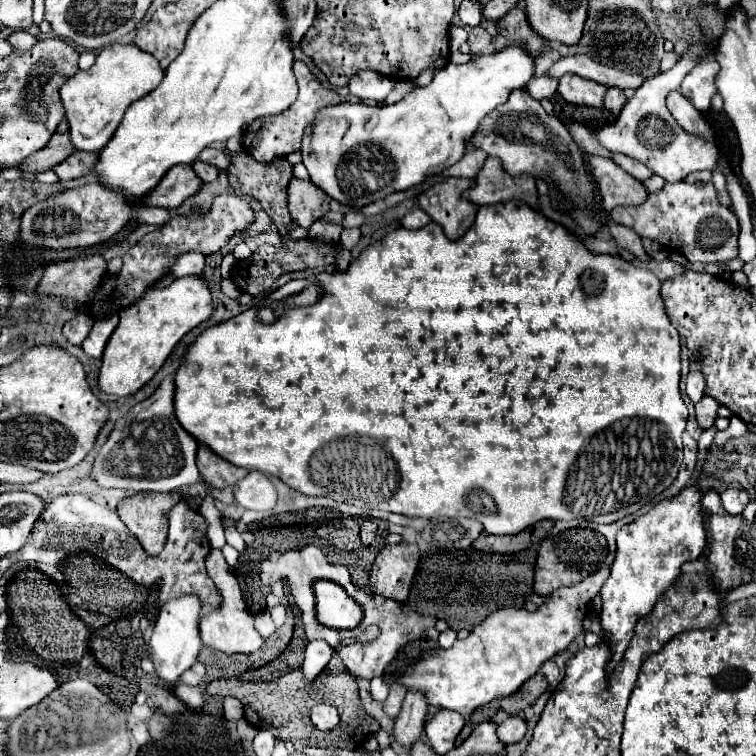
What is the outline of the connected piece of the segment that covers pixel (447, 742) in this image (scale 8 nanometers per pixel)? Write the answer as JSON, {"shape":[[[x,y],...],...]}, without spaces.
{"shape":[[[440,709],[424,727],[430,747],[440,753],[446,755],[456,741],[456,735],[460,733],[460,729],[464,727],[464,719],[456,713],[456,711],[446,711]]]}

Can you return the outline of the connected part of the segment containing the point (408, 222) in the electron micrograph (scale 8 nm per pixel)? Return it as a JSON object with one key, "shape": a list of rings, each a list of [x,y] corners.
{"shape":[[[414,209],[414,211],[406,213],[404,219],[402,219],[402,225],[406,229],[420,229],[420,227],[424,227],[428,223],[430,223],[430,217],[422,209]]]}

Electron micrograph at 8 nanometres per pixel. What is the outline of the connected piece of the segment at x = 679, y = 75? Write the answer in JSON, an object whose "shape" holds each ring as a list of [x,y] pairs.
{"shape":[[[684,57],[670,71],[646,79],[644,85],[640,89],[636,89],[636,95],[624,105],[618,121],[614,125],[594,129],[592,135],[610,153],[622,153],[622,155],[628,155],[628,157],[644,163],[648,169],[652,169],[656,175],[664,177],[668,183],[678,183],[678,181],[684,181],[688,173],[710,169],[714,173],[712,183],[720,191],[720,201],[728,205],[730,197],[726,193],[726,179],[716,165],[718,147],[716,147],[714,139],[694,137],[694,133],[688,133],[686,129],[680,129],[676,119],[666,109],[666,95],[674,87],[680,87],[680,81],[686,77],[686,73],[694,65],[696,63],[692,59]]]}

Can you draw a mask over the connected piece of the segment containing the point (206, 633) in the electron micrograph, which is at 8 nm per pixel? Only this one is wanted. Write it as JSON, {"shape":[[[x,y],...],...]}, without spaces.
{"shape":[[[220,549],[210,551],[210,555],[206,557],[206,569],[208,569],[208,575],[212,577],[212,581],[216,583],[216,587],[222,593],[222,605],[218,609],[214,609],[212,613],[202,617],[202,621],[200,621],[202,643],[212,647],[212,649],[224,651],[224,653],[254,653],[256,649],[262,647],[264,639],[254,631],[252,615],[250,615],[250,611],[248,611],[248,607],[246,607],[246,603],[242,599],[240,585],[238,585],[238,581],[234,577],[234,571],[224,561]]]}

